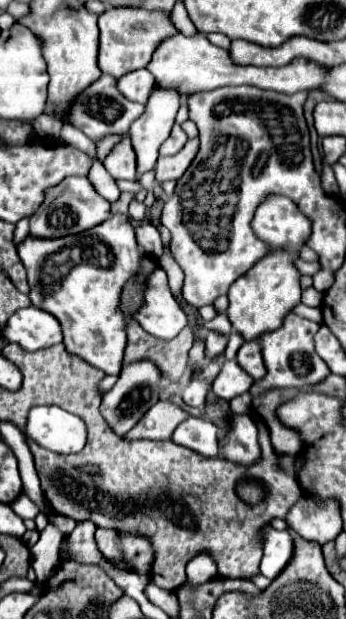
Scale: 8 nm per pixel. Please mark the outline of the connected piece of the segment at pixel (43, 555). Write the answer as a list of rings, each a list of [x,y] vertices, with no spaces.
[[[46,526],[40,532],[40,540],[30,548],[32,554],[32,568],[36,572],[38,584],[44,584],[54,570],[60,566],[60,558],[58,558],[58,548],[62,542],[62,534],[58,532],[58,528],[54,526]]]

